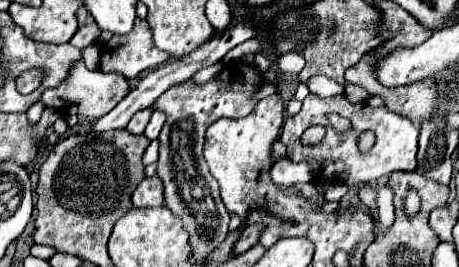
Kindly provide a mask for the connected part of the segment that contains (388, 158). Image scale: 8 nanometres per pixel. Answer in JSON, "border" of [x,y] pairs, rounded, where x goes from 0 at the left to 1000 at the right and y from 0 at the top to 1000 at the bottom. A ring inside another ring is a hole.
{"border":[[[673,348],[660,371],[660,401],[647,431],[625,431],[612,528],[625,543],[625,588],[634,603],[664,603],[682,633],[699,633],[699,670],[721,670],[734,678],[743,640],[760,640],[756,670],[747,678],[760,700],[778,700],[804,678],[817,678],[826,663],[843,663],[861,640],[904,640],[908,625],[908,521],[913,521],[913,468],[904,468],[895,446],[865,431],[847,416],[843,401],[808,401],[800,386],[765,386],[752,356],[730,356],[730,363],[695,363],[686,348]],[[734,423],[752,438],[765,476],[747,498],[734,498],[717,453],[717,431]],[[682,468],[704,468],[708,476],[708,513],[695,536],[695,551],[660,551],[656,543],[656,506],[664,483]],[[791,491],[813,491],[817,498],[817,536],[804,558],[804,573],[782,566],[782,506]]]}

